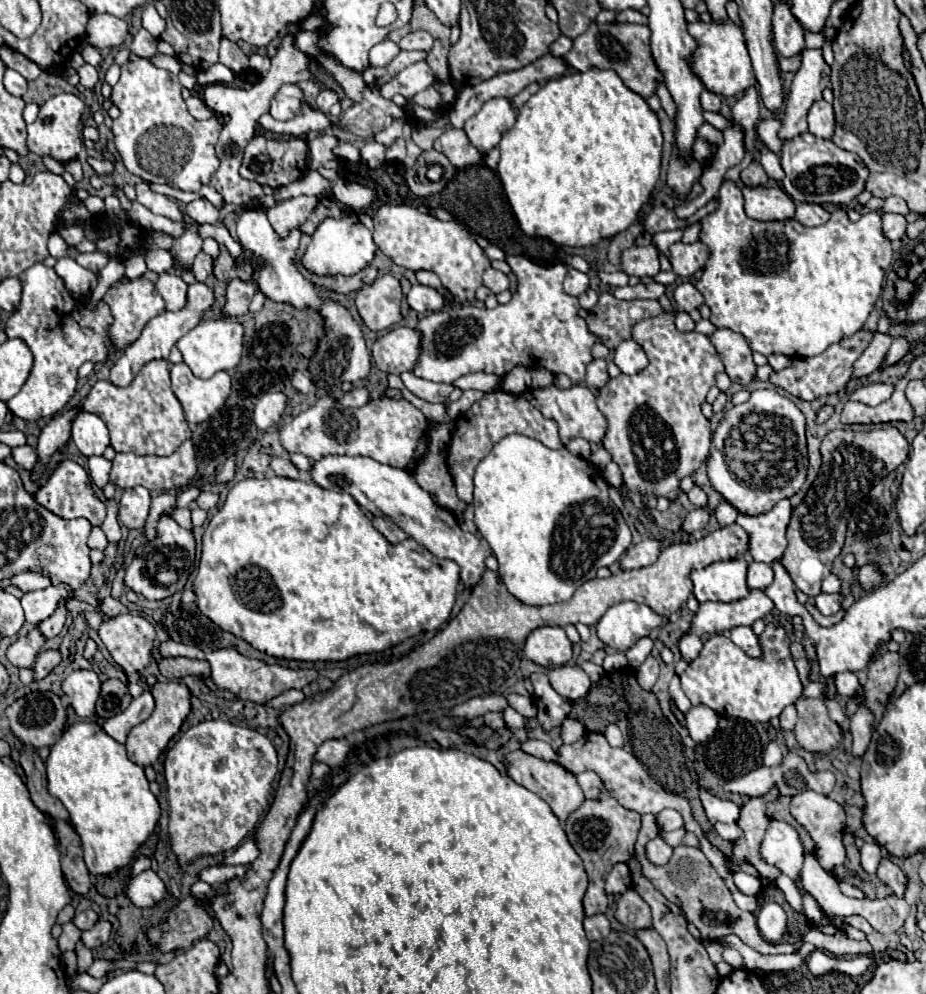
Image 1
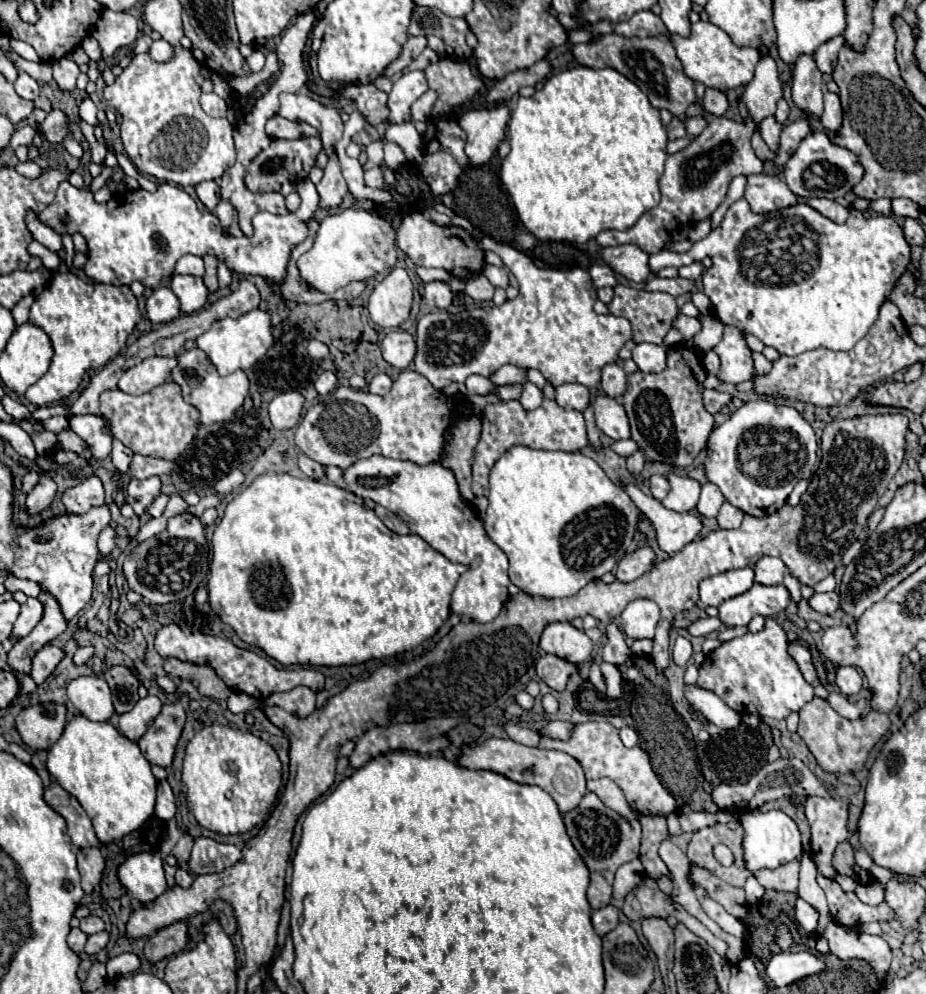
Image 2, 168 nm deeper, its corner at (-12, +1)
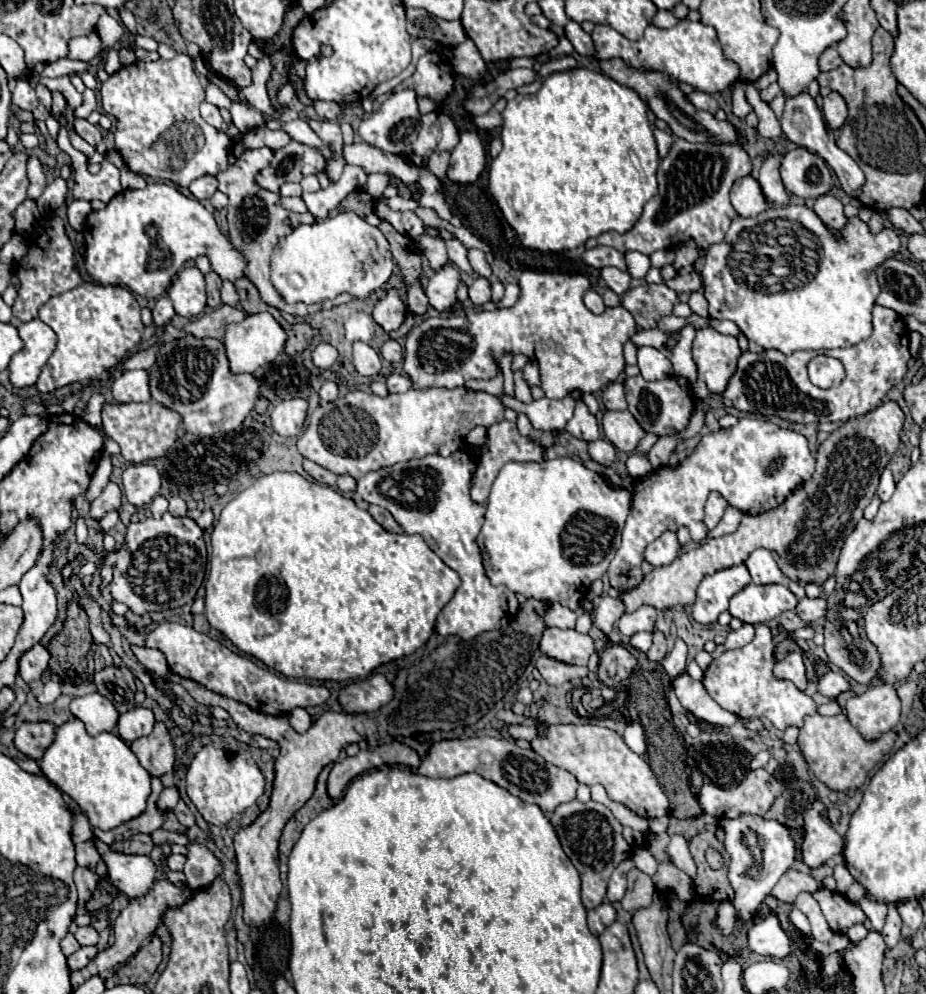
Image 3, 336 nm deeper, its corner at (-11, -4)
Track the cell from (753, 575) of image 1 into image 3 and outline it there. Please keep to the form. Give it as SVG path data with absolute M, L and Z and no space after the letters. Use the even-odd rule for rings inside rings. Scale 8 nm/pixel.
M764 548L754 550L744 564L748 566L754 584L778 584L784 578L770 550Z

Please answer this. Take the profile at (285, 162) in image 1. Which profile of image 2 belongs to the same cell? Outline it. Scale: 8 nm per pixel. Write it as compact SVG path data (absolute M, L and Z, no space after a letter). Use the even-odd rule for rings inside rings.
M299 137L295 141L273 139L271 145L267 149L263 149L251 161L251 165L247 169L247 177L245 177L247 187L251 191L279 191L285 181L291 181L293 185L297 185L299 181L303 181L309 175L321 147L323 147L321 139L317 139L317 137Z

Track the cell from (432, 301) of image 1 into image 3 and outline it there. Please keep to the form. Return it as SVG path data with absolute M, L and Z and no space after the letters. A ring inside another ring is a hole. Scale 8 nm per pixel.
M444 266L440 272L436 272L426 286L426 296L430 300L430 306L438 312L448 310L456 302L456 290L460 280L462 280L460 272L452 266Z

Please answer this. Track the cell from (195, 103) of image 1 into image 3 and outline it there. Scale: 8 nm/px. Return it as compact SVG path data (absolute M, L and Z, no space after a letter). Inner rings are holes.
M202 102L202 104L200 104L200 112L202 112L202 118L204 118L208 124L212 124L214 128L222 128L222 126L224 126L224 120L222 120L222 116L220 116L220 112L218 112L218 108L216 108L214 104Z

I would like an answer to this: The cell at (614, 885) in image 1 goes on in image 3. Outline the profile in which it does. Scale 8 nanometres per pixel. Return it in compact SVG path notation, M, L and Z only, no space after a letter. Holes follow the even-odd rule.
M624 860L624 862L614 870L614 874L612 874L610 882L608 882L608 894L606 894L606 898L608 898L610 902L622 900L622 896L624 896L624 892L626 892L626 872L628 872L630 868L634 868L634 862L632 862L632 860Z

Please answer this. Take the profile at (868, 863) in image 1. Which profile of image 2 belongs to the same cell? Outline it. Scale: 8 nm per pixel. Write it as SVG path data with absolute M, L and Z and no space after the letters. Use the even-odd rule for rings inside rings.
M873 863L871 865L871 869L869 869L869 873L871 873L871 877L873 877L873 881L877 883L877 885L885 885L891 877L893 877L893 873L889 871L889 869L885 869L885 867L881 867L881 865L877 865L877 863Z

